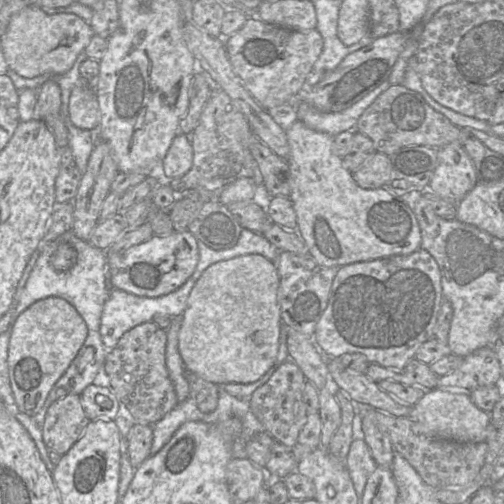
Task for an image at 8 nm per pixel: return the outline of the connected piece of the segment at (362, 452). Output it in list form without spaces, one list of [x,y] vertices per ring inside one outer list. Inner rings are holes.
[[[364,439],[352,442],[345,459],[345,465],[353,482],[354,489],[358,497],[361,498],[369,476],[378,467]]]

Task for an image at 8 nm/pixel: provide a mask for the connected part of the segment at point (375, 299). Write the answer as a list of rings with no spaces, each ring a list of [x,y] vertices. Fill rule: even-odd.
[[[419,248],[408,255],[398,255],[338,268],[332,282],[329,300],[315,328],[315,339],[329,356],[361,353],[370,364],[403,367],[414,358],[420,346],[434,338],[443,300],[440,269],[429,252]]]

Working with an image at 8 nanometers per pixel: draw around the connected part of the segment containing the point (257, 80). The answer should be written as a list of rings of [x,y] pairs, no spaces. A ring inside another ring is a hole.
[[[249,16],[238,31],[224,39],[235,74],[266,110],[288,103],[306,85],[306,78],[323,48],[323,38],[317,29],[290,29],[266,23],[256,16]]]

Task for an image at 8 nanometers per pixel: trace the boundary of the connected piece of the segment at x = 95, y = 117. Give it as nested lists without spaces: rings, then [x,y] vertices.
[[[80,78],[73,87],[68,103],[70,119],[76,127],[85,130],[99,128],[101,114],[93,84]]]

